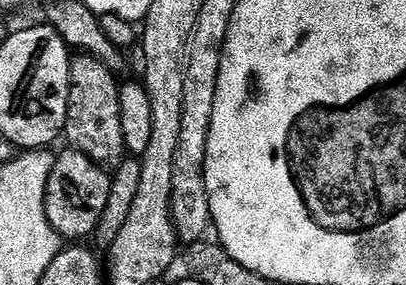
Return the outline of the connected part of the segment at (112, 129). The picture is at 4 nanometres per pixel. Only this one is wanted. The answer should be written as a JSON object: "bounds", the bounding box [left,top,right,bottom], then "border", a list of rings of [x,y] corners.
{"bounds":[64,54,125,165],"border":[[[77,54],[70,69],[70,105],[64,135],[71,146],[86,154],[101,165],[119,164],[125,158],[124,134],[122,133],[121,84],[116,83],[113,68],[107,67],[93,55]]]}

